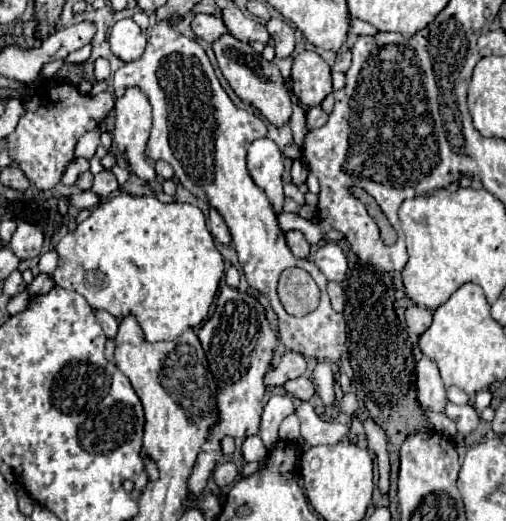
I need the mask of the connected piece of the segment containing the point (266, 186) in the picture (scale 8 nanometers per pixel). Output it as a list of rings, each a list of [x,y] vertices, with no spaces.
[[[259,138],[249,146],[247,170],[253,182],[267,194],[273,210],[279,214],[283,210],[283,154],[277,144],[269,138]]]

